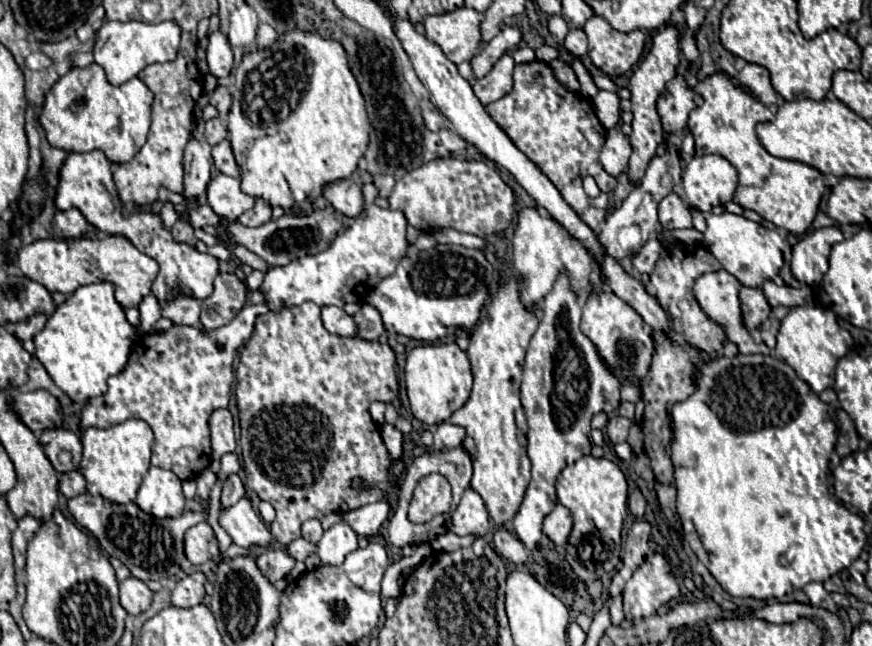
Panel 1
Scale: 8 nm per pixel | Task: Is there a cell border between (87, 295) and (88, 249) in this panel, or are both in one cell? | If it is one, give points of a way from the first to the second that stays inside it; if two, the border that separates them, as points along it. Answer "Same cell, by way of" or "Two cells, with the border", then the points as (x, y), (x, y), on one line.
Two cells, with the border (68, 296), (72, 295), (82, 286), (108, 281), (114, 284), (116, 300), (125, 309)

